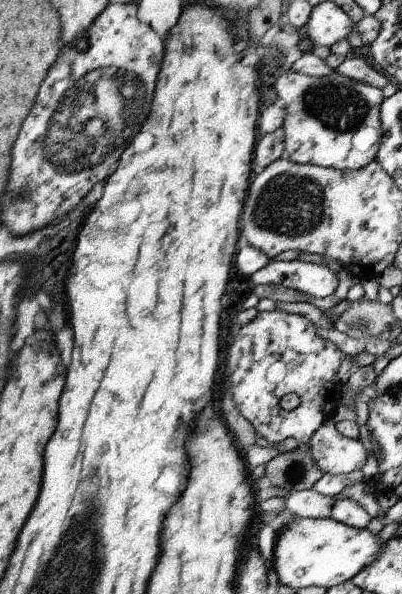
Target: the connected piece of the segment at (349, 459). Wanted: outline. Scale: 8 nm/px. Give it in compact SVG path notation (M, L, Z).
M331 419L315 431L309 451L323 475L349 475L353 471L361 471L369 455L359 439L343 437Z

